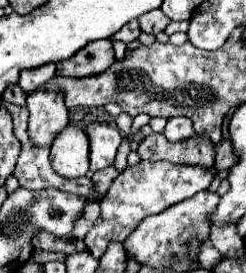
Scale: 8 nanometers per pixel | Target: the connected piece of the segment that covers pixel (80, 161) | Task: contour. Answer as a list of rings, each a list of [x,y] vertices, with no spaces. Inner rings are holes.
[[[69,123],[51,143],[51,163],[63,177],[83,177],[89,171],[89,137]]]

